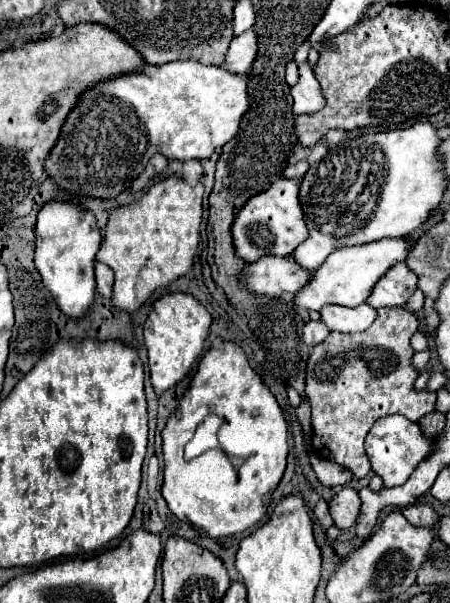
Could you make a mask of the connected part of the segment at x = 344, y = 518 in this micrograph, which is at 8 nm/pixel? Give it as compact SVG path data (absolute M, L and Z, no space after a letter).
M343 487L331 501L329 501L329 513L339 529L349 529L355 525L355 517L359 515L361 499L355 489Z

